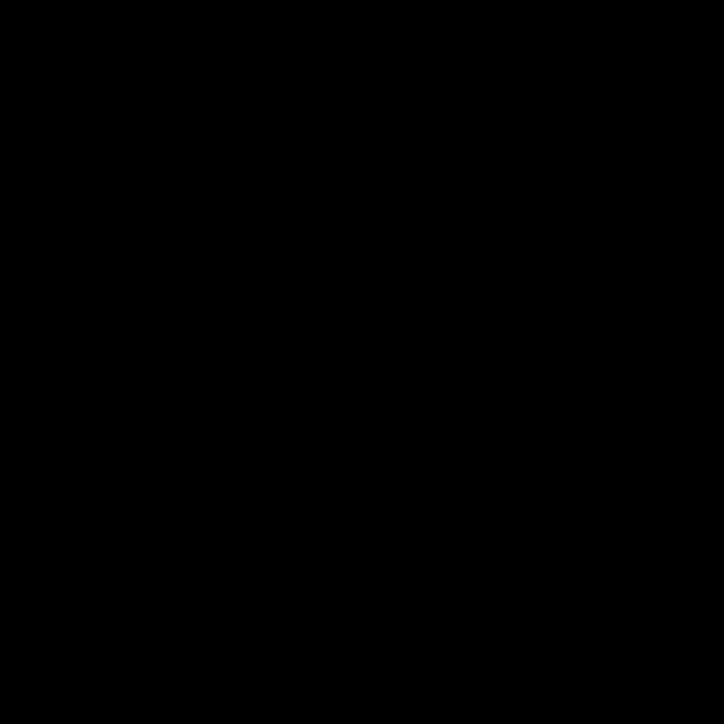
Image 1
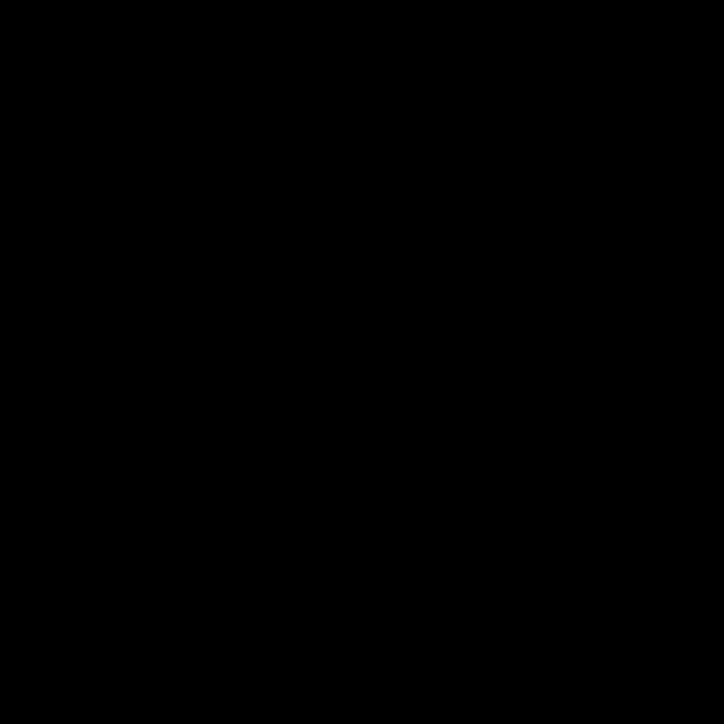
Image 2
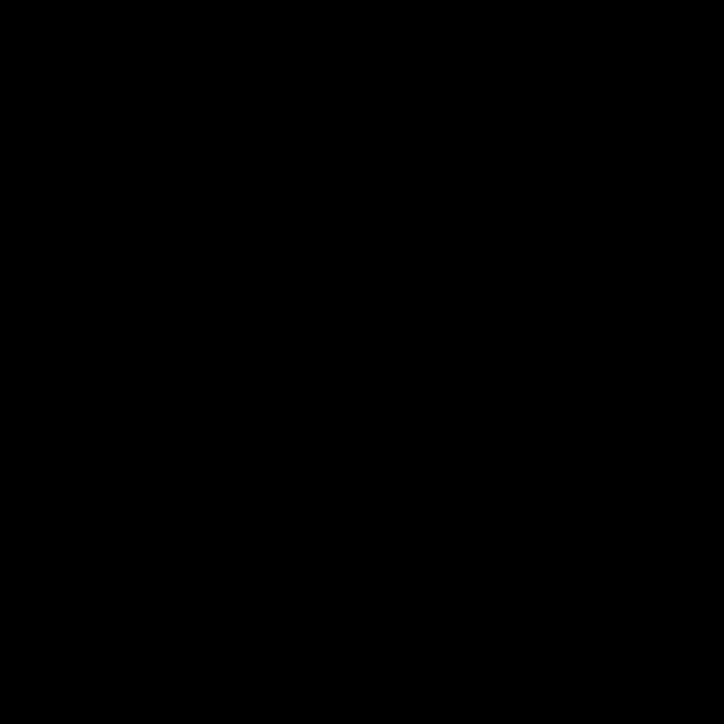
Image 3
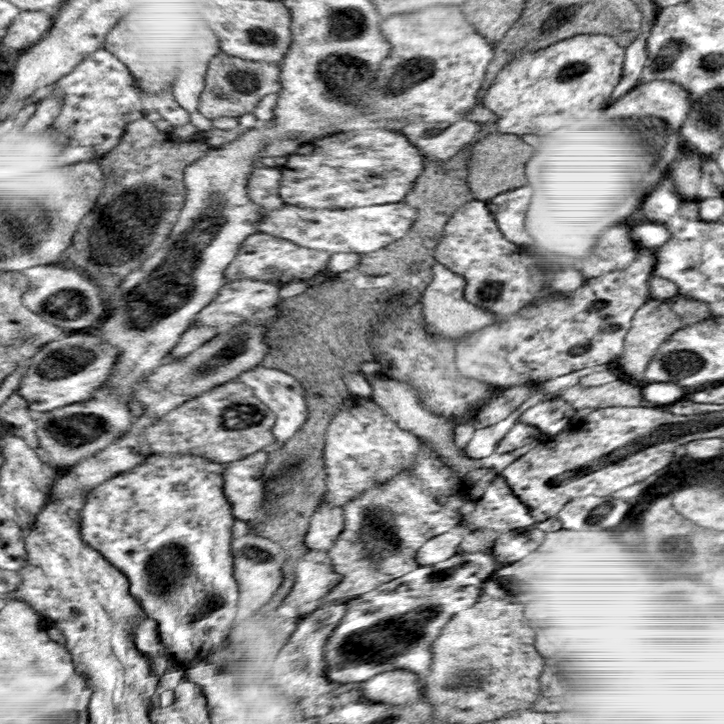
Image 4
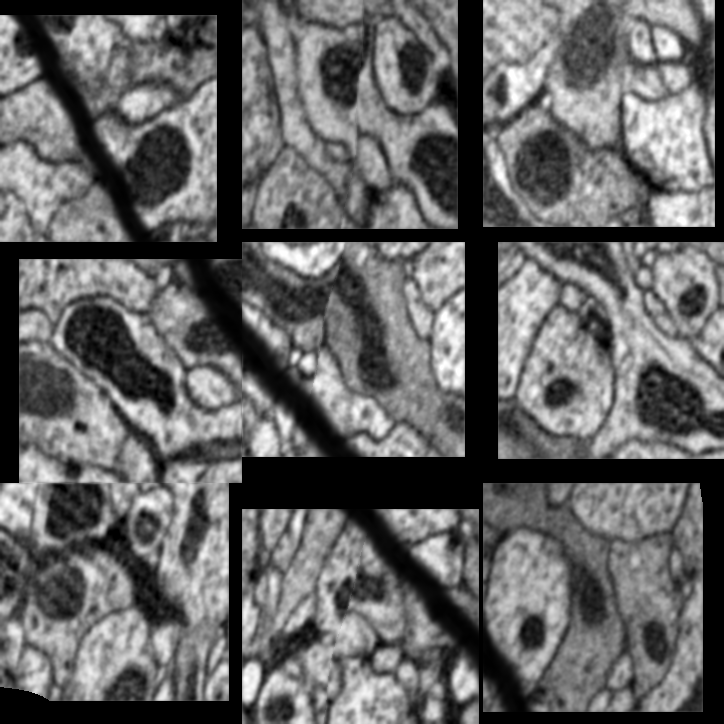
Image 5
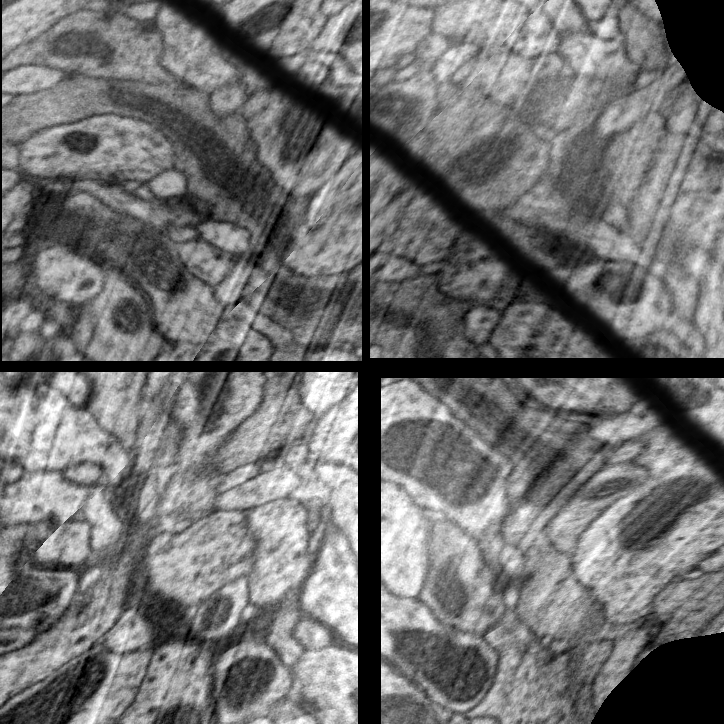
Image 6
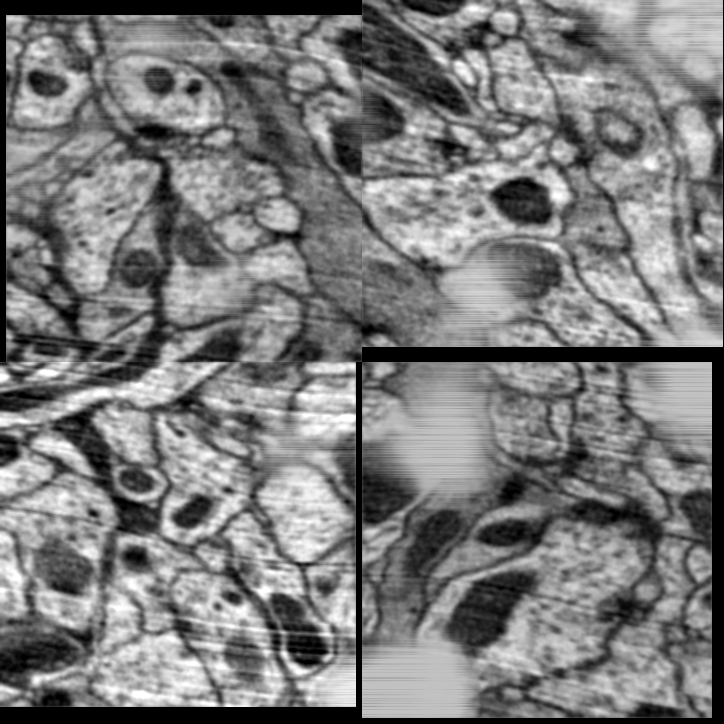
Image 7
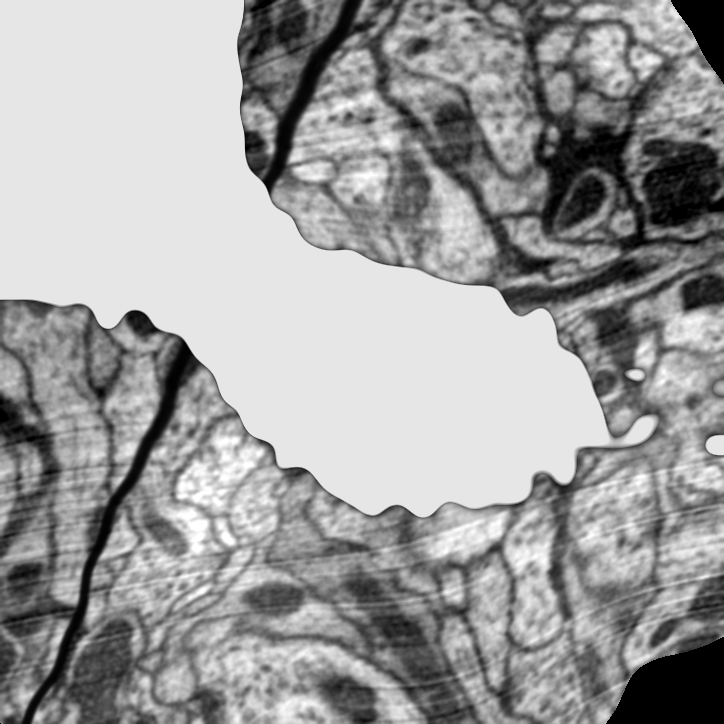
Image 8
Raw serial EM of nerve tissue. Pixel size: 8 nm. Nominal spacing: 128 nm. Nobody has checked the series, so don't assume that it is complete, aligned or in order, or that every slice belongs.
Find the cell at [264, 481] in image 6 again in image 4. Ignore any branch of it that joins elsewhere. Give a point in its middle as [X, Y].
[519, 436]

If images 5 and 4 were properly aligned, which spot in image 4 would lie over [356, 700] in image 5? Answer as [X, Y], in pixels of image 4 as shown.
[698, 296]

